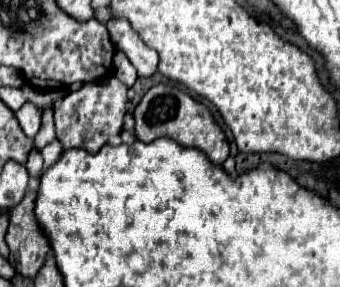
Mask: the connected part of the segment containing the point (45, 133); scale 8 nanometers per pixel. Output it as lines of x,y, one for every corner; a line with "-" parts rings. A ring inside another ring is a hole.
53,108
43,110
43,126
35,136
35,150
43,150
49,142
55,140
55,124
53,124

